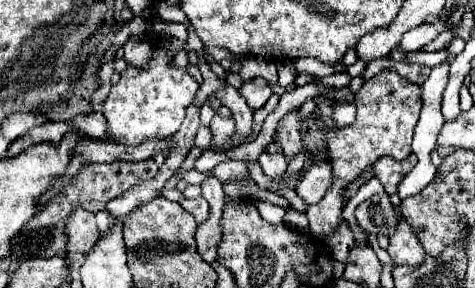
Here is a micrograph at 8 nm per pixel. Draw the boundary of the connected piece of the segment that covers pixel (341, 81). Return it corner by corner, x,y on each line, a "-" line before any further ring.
335,73
327,77
318,78
315,83
323,86
342,88
349,84
351,77
347,73

